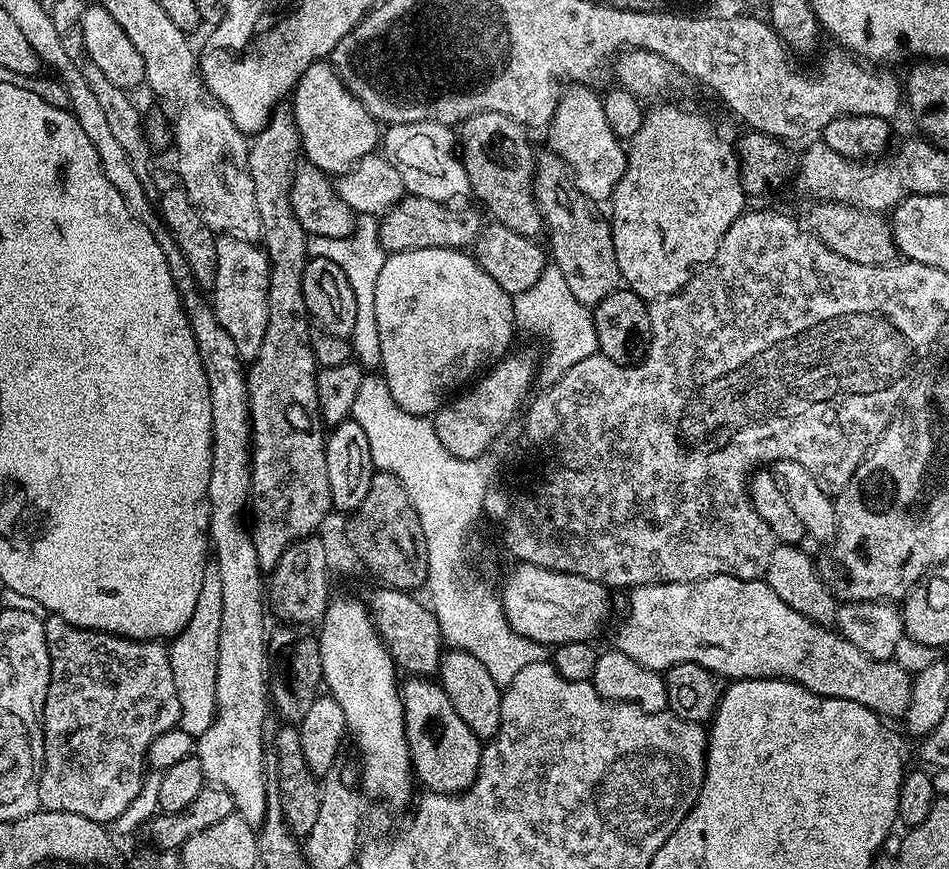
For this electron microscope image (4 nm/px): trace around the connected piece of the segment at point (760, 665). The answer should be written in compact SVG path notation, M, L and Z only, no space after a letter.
M711 576L705 580L691 580L690 582L670 582L669 584L638 584L635 585L627 593L628 596L628 613L624 616L624 621L616 628L616 644L615 651L626 654L630 658L634 658L634 662L638 662L642 666L646 666L658 673L665 673L668 669L674 667L675 664L697 664L706 670L716 673L721 678L727 678L729 681L738 680L755 680L757 678L779 678L782 680L793 680L794 683L809 688L812 692L817 692L820 696L833 696L834 698L842 698L850 702L858 702L862 706L879 712L881 717L888 716L903 717L908 709L909 697L912 695L913 677L910 672L903 668L902 665L896 663L895 659L880 660L870 658L869 655L863 654L849 640L845 640L835 629L829 628L827 625L814 623L812 619L808 619L806 615L800 611L794 610L793 607L787 606L786 602L779 598L774 590L770 589L767 581L764 579L752 580L734 578L733 576Z

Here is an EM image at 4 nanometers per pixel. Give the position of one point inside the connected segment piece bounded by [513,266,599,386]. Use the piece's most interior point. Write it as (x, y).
(548, 308)

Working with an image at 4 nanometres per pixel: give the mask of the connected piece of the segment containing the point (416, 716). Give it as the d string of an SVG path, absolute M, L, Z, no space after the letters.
M408 678L405 681L402 684L404 733L415 779L419 783L421 780L429 792L450 796L466 791L478 774L482 741L458 718L446 690L435 679Z

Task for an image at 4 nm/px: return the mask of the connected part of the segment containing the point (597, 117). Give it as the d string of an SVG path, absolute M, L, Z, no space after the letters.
M575 82L567 85L569 88L559 93L556 109L547 125L548 140L551 151L561 156L564 165L570 173L571 183L575 184L582 194L586 194L593 202L611 201L612 191L628 164L625 145L620 137L610 130L610 122L606 122L604 101L599 95L595 96L587 84Z

